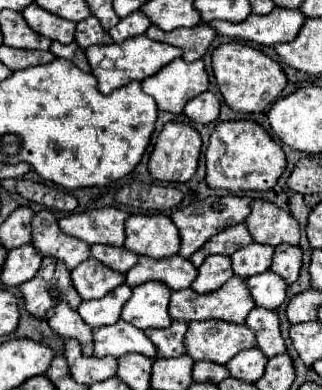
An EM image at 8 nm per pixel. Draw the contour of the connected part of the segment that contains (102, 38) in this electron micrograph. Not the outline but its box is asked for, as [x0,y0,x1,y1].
[75,17,113,49]

